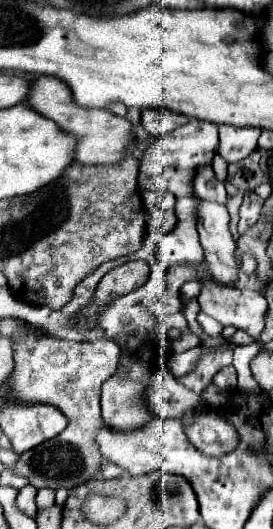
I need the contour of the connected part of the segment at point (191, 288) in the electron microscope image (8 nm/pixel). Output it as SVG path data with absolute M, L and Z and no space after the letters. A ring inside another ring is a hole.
M188 282L188 284L182 286L182 312L186 310L186 302L192 300L192 298L196 298L200 294L200 288L202 286L196 284L196 282Z

